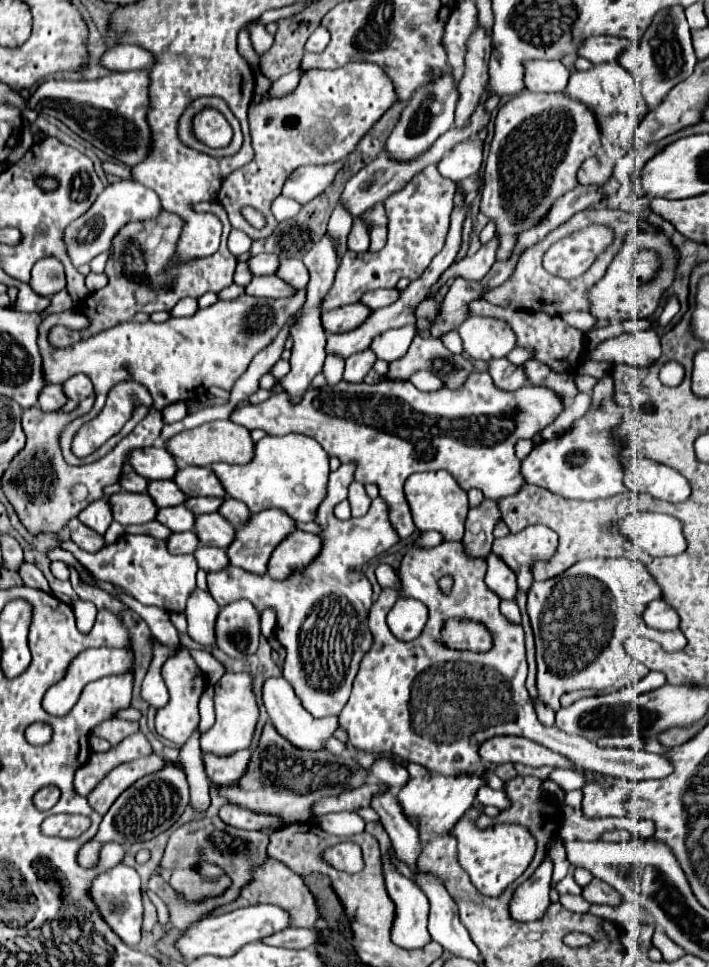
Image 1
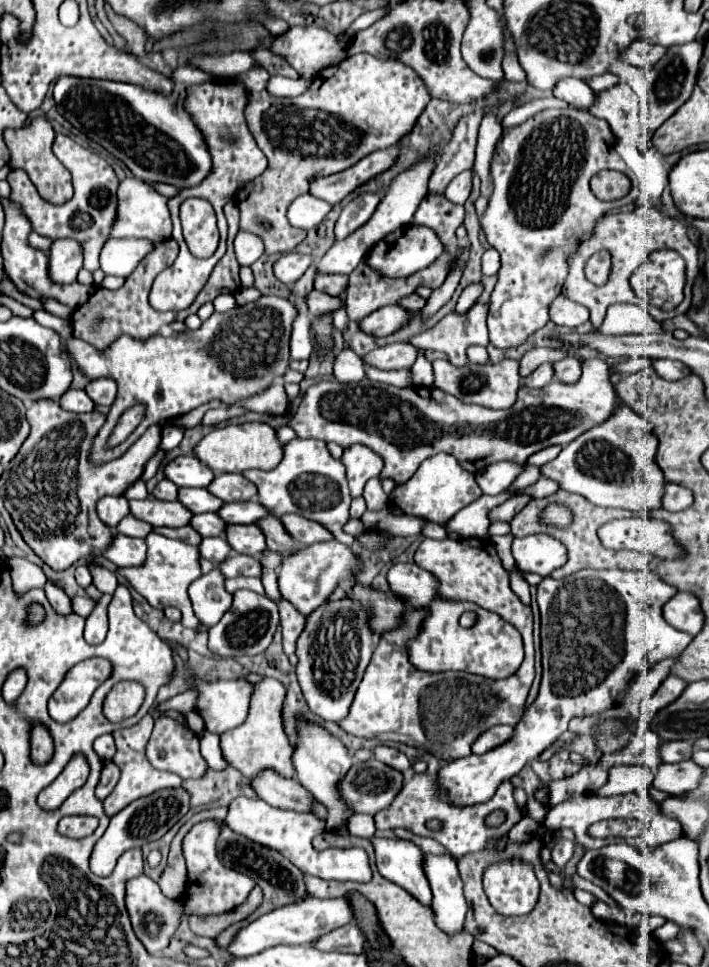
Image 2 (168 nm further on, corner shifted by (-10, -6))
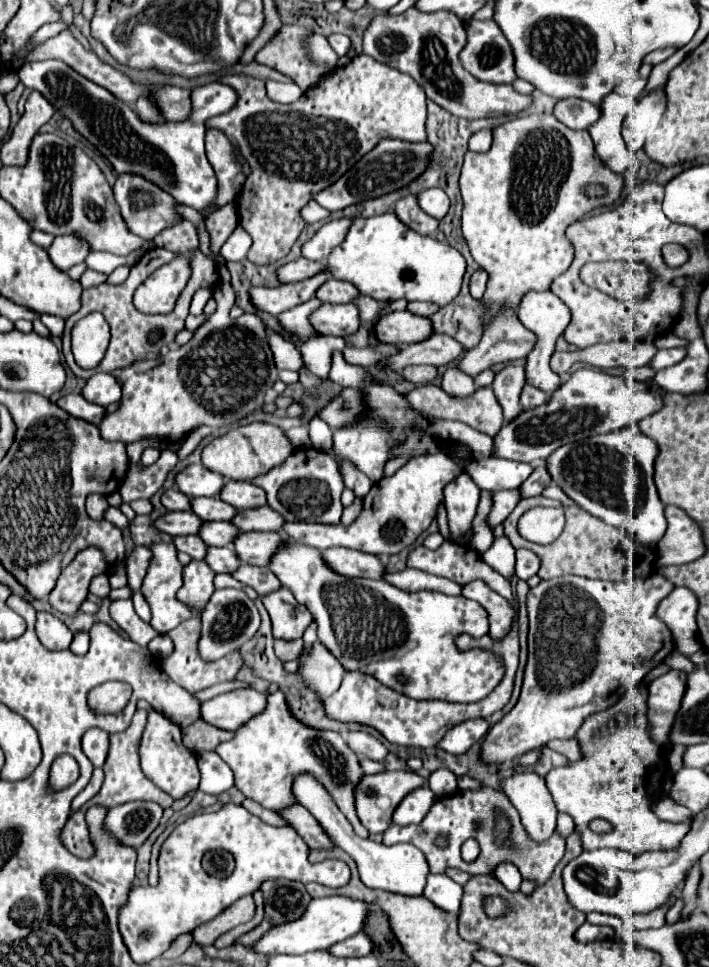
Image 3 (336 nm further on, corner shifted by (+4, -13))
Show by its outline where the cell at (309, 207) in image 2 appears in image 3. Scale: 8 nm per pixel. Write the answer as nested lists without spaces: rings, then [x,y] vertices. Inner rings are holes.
[[[310,200],[304,208],[302,208],[302,218],[306,220],[306,224],[314,224],[318,220],[326,220],[330,216],[330,212],[326,208],[322,208],[318,202]]]

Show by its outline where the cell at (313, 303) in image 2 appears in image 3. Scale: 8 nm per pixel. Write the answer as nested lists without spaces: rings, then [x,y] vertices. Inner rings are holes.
[[[324,304],[310,316],[310,322],[326,336],[350,336],[360,328],[360,310],[356,304]]]

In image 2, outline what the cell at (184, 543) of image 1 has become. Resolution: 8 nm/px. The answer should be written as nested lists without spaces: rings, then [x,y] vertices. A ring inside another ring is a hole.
[[[208,537],[208,539],[202,539],[202,543],[198,545],[200,557],[212,561],[214,565],[224,561],[230,555],[230,551],[232,551],[230,545],[222,537]]]

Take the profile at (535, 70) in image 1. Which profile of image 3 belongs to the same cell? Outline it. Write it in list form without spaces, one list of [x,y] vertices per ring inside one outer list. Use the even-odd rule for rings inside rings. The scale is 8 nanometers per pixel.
[[[566,98],[556,104],[554,116],[572,130],[588,130],[600,118],[600,108],[586,100]]]

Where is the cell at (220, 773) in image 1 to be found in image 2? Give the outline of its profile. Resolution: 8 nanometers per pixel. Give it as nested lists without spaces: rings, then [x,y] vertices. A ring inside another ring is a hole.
[[[264,769],[262,773],[258,773],[258,777],[254,777],[254,781],[250,781],[250,785],[256,795],[272,807],[294,809],[304,813],[310,811],[312,795],[298,781],[286,779],[274,773],[274,769]]]

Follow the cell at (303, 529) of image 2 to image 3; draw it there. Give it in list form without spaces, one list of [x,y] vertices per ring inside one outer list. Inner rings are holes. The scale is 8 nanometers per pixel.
[[[444,452],[422,454],[418,458],[412,458],[392,476],[386,476],[380,482],[376,482],[364,496],[364,508],[350,526],[344,526],[342,522],[340,524],[286,522],[284,530],[294,542],[322,550],[332,546],[346,546],[384,558],[394,556],[404,548],[412,546],[416,538],[430,526],[432,518],[436,518],[438,504],[442,502],[444,484],[454,480],[456,472],[460,472],[460,466],[452,462]]]

